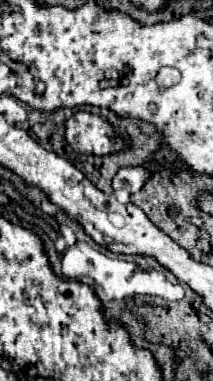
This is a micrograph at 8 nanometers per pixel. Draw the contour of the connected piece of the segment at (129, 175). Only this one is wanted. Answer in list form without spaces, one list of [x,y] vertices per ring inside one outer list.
[[[123,167],[119,169],[119,175],[113,177],[113,189],[127,189],[129,193],[137,193],[149,177],[147,169],[141,167]]]

